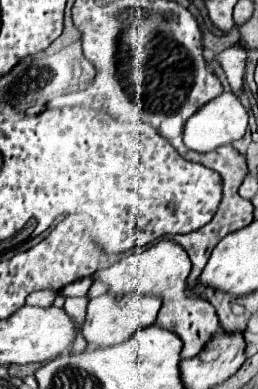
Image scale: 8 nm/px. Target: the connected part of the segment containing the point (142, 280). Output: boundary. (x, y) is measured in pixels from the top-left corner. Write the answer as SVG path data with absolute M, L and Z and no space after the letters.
M160 240L158 244L150 246L148 250L140 250L128 258L122 258L110 268L94 272L90 278L104 282L108 286L108 294L124 298L130 294L150 294L150 296L160 296L162 298L162 308L156 318L156 326L174 332L182 340L182 360L194 358L196 354L202 352L202 348L208 344L212 334L218 330L218 316L214 306L200 298L188 294L186 288L186 276L190 274L190 258L186 250L176 244L174 240Z

